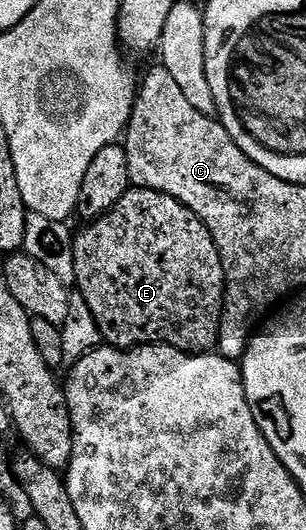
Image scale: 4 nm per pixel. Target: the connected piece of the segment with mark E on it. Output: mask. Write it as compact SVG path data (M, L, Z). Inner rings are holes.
M130 189L104 216L93 219L82 231L74 234L74 282L82 293L81 301L95 317L102 341L119 350L133 350L135 346L171 346L185 354L209 354L218 345L218 325L222 315L222 297L226 291L226 277L212 236L198 217L187 206L159 190Z

